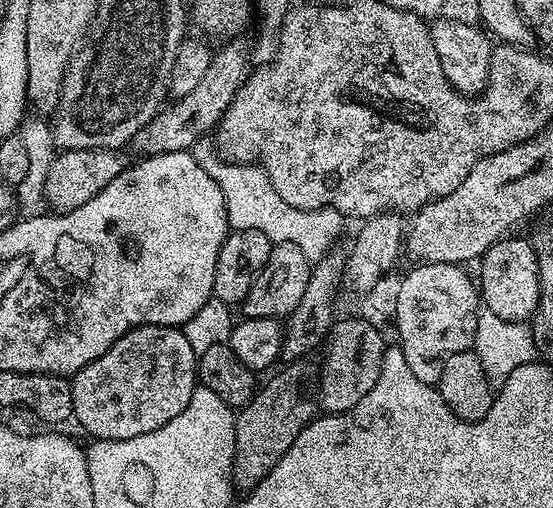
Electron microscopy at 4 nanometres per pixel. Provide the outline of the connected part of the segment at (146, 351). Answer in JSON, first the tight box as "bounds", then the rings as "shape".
{"bounds":[96,325,198,441],"shape":[[[142,325],[130,329],[104,353],[99,361],[134,361],[134,411],[122,419],[96,423],[96,439],[119,441],[159,430],[190,402],[198,386],[198,358],[183,330],[169,325]]]}

